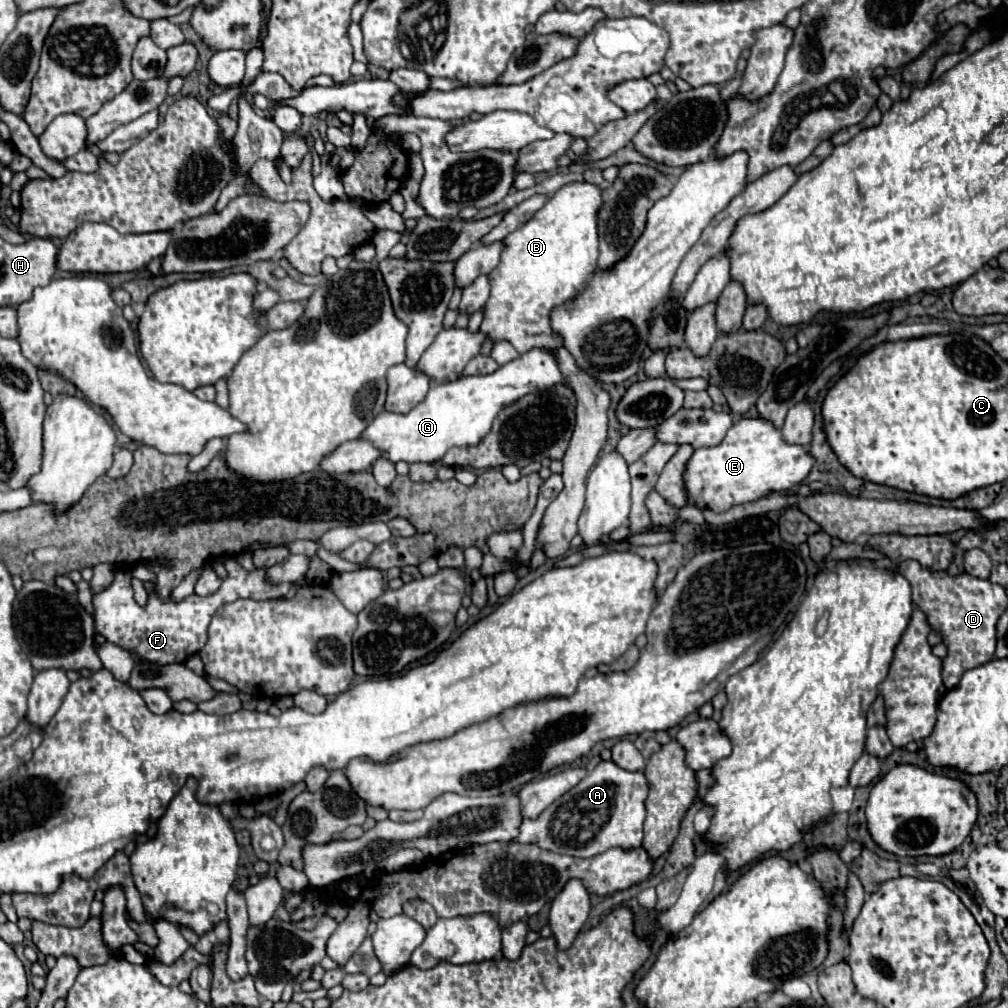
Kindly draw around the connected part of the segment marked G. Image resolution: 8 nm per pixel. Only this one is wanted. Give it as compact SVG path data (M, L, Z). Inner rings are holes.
M532 347L510 363L500 365L494 373L462 375L452 383L432 385L426 399L420 401L420 405L416 405L408 415L382 411L374 417L372 425L368 425L362 437L374 445L380 445L380 449L384 449L384 457L394 463L438 461L452 447L478 445L488 435L498 413L510 407L514 401L528 393L552 389L558 383L566 385L566 379L560 371L554 349Z

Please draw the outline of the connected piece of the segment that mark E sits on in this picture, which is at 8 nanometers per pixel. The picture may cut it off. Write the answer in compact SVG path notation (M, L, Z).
M740 419L736 425L730 427L728 435L720 445L708 447L708 449L696 449L692 453L684 469L684 489L688 495L688 503L696 505L700 511L710 509L714 513L722 513L734 505L750 503L772 493L786 493L788 489L796 487L808 477L812 465L814 465L814 459L810 457L810 453L800 445L784 443L782 433L774 429L772 423L764 419Z

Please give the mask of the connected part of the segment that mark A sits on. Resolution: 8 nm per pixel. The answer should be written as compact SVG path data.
M600 761L592 773L544 809L538 819L526 819L514 841L532 843L540 849L570 857L594 857L612 847L624 851L636 849L642 845L646 795L648 785L644 773L624 771L614 761Z

